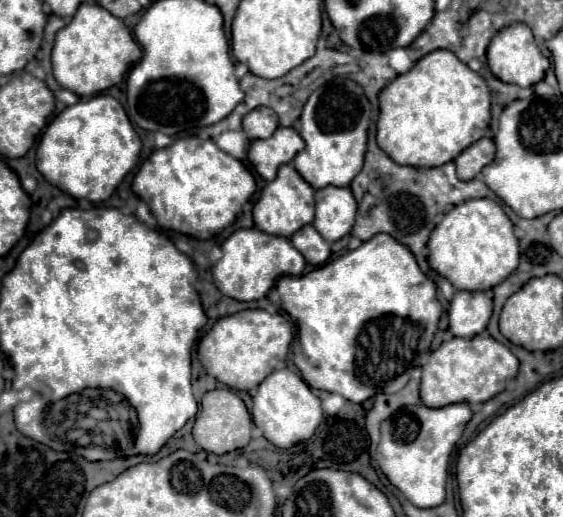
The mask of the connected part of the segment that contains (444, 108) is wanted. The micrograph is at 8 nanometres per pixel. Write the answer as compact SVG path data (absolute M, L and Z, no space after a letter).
M437 49L415 63L415 67L403 75L397 75L379 93L379 121L377 121L377 145L399 165L413 167L439 167L453 161L473 141L489 135L491 121L491 95L483 77L471 71L451 51Z

